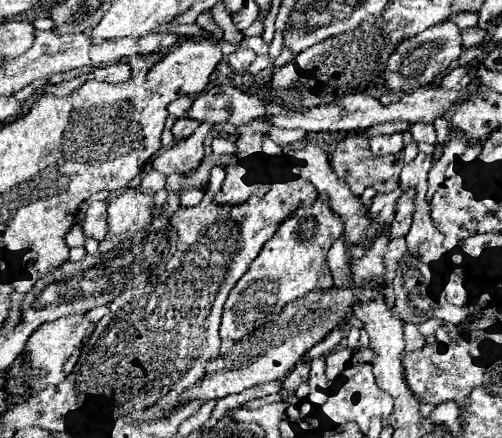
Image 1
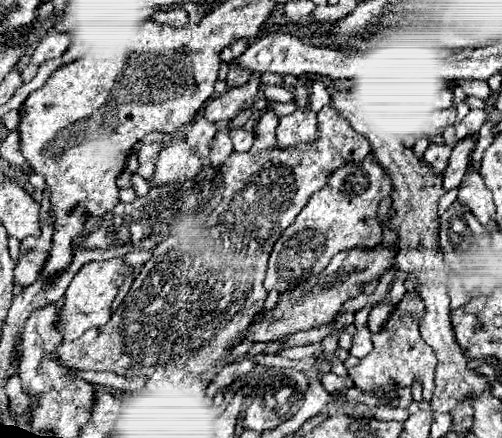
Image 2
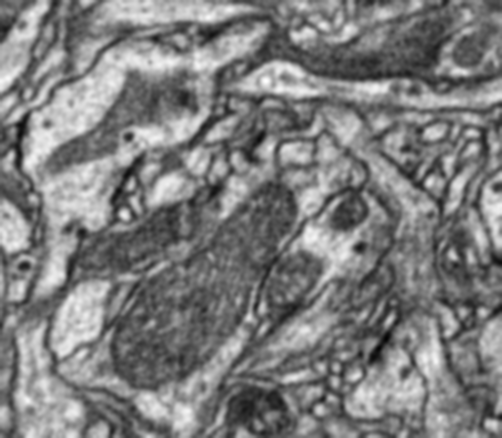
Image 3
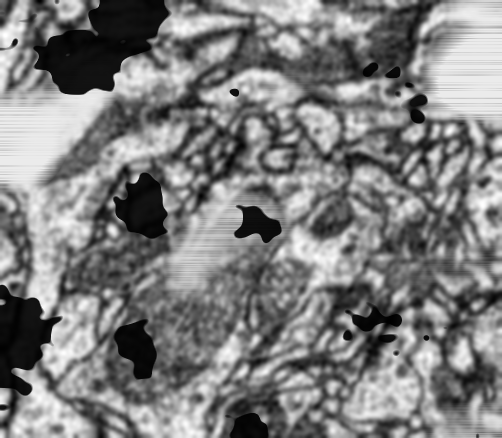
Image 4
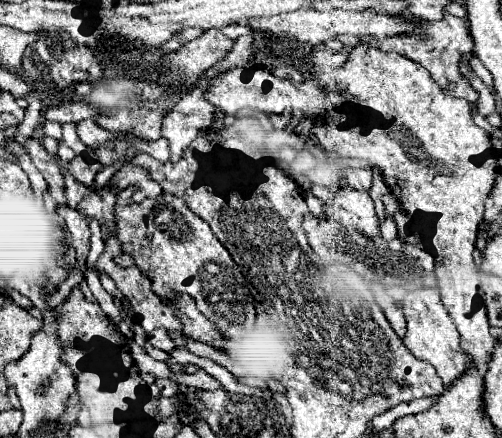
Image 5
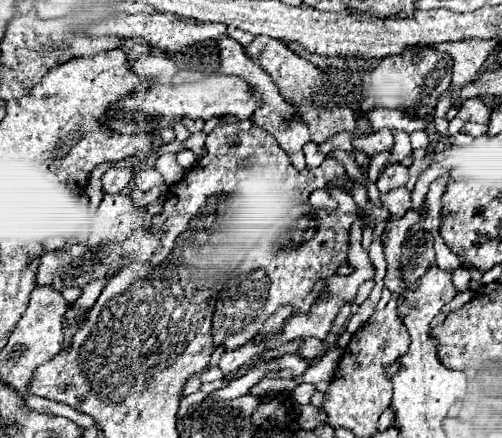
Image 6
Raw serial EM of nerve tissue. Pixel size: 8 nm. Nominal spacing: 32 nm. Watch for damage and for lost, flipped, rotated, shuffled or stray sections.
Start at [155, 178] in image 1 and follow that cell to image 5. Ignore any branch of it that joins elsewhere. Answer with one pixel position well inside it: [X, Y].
[324, 174]

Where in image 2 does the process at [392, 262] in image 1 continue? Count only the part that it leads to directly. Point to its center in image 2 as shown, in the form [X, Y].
[447, 201]

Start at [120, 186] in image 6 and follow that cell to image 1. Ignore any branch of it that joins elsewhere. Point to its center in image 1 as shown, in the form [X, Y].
[96, 224]

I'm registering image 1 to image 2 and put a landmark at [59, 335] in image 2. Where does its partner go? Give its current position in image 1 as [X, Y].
[15, 394]

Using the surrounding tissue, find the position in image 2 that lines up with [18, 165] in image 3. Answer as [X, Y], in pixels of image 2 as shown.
[20, 148]

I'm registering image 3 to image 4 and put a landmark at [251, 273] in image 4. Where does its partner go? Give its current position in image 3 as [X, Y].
[261, 265]

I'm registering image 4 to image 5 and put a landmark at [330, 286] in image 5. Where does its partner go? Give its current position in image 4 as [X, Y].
[171, 286]

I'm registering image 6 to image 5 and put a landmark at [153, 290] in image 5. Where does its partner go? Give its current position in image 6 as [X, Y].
[317, 298]

